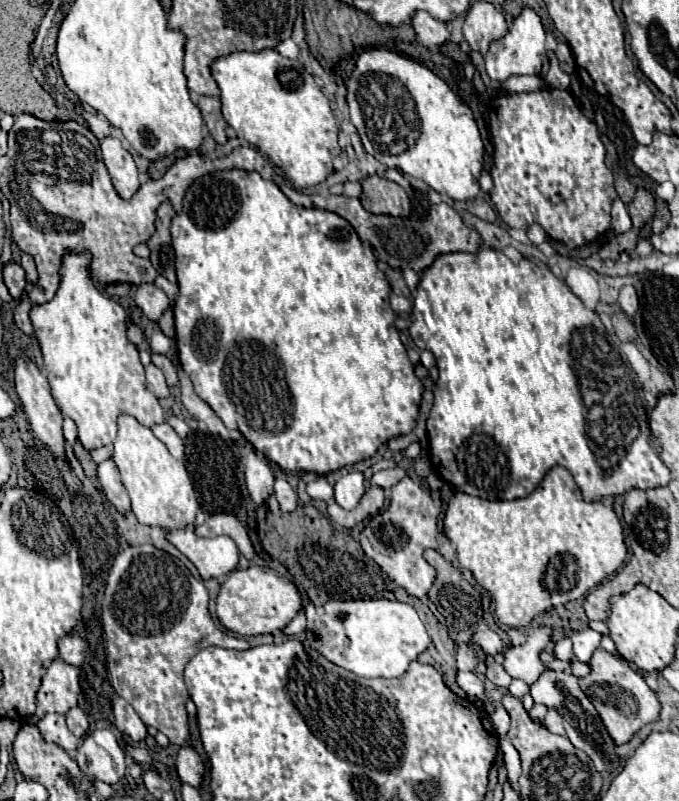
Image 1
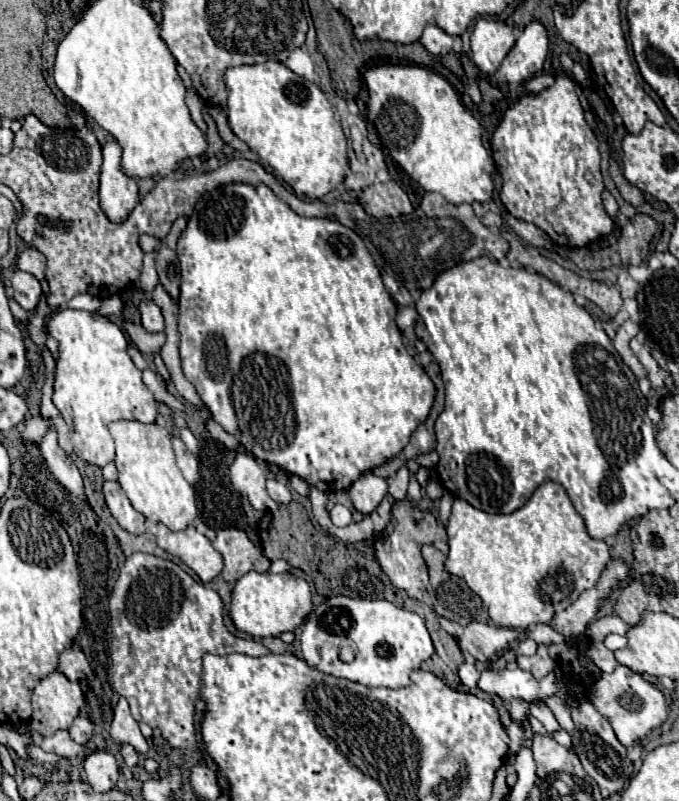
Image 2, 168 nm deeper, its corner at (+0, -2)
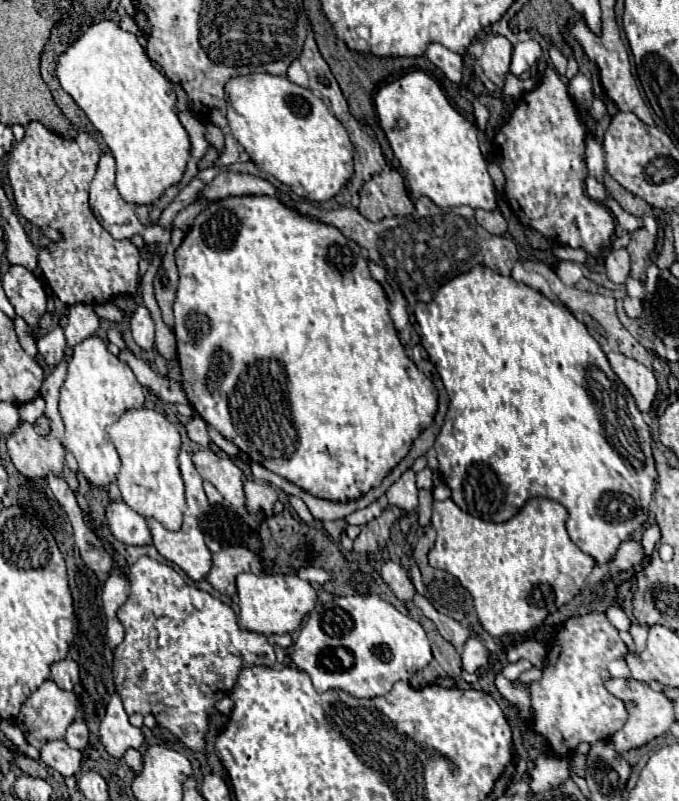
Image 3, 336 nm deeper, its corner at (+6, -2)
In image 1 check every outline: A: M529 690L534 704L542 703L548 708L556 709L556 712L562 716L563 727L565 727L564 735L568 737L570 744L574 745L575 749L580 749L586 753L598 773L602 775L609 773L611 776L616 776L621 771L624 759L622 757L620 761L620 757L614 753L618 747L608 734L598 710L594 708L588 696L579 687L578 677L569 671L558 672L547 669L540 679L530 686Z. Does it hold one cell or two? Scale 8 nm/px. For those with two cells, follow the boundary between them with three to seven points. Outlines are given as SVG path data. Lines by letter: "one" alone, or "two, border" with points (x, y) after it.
A: one

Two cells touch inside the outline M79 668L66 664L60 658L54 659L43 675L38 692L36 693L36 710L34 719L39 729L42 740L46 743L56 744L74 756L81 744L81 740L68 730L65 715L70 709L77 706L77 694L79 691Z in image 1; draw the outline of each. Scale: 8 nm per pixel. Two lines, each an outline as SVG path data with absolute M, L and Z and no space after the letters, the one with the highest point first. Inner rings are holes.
M54 659L43 675L36 693L34 719L40 720L47 713L66 715L77 706L79 691L79 668Z
M47 713L45 717L35 721L42 740L46 743L56 744L74 756L81 744L81 740L68 730L65 716L57 713Z

